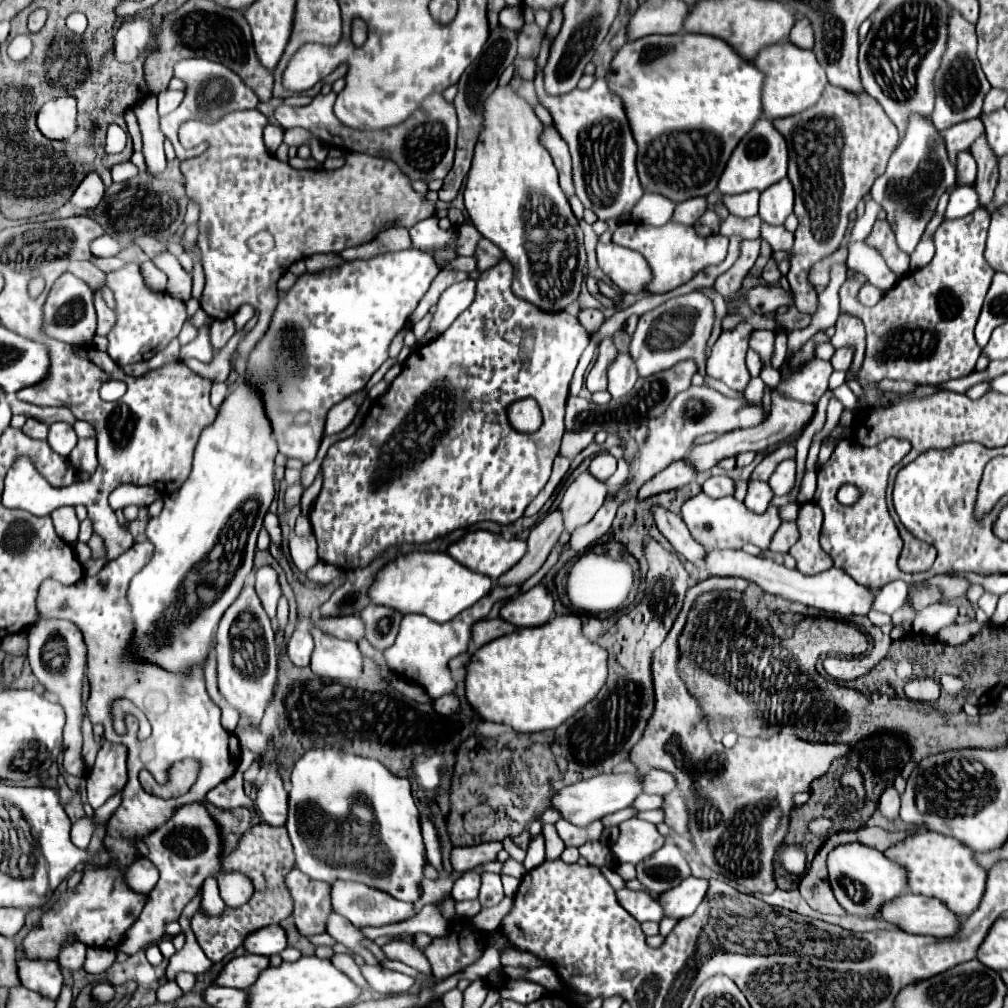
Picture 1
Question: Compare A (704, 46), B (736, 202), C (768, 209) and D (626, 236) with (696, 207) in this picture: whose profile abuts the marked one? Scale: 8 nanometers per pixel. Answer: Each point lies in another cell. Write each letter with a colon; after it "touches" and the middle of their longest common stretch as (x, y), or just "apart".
A: touches (691, 197)
B: apart
C: apart
D: touches (681, 222)

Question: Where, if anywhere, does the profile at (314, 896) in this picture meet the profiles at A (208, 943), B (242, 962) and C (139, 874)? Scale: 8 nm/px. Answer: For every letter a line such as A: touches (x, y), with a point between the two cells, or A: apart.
A: touches (289, 890)
B: apart
C: apart

